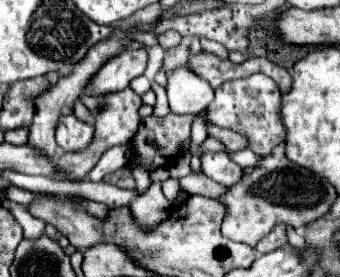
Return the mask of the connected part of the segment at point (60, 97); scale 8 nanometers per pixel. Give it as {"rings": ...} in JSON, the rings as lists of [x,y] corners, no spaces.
{"rings":[[[116,30],[116,34],[112,34],[108,40],[102,40],[100,44],[92,46],[92,48],[88,50],[88,56],[86,56],[80,64],[76,64],[76,66],[70,68],[68,76],[60,78],[58,84],[56,84],[50,92],[46,92],[44,96],[38,98],[38,112],[36,112],[34,122],[32,122],[32,126],[30,126],[30,134],[28,134],[28,142],[26,142],[28,146],[32,146],[32,148],[44,152],[48,158],[54,158],[54,156],[56,156],[56,148],[58,148],[58,146],[56,146],[56,142],[54,142],[54,132],[56,132],[58,118],[74,112],[74,102],[80,98],[80,94],[82,94],[84,86],[88,84],[88,80],[92,78],[92,74],[96,74],[96,72],[102,68],[104,60],[108,60],[108,58],[116,56],[118,52],[122,52],[122,46],[128,44],[128,42],[130,42],[130,40],[126,38],[124,30]]]}

